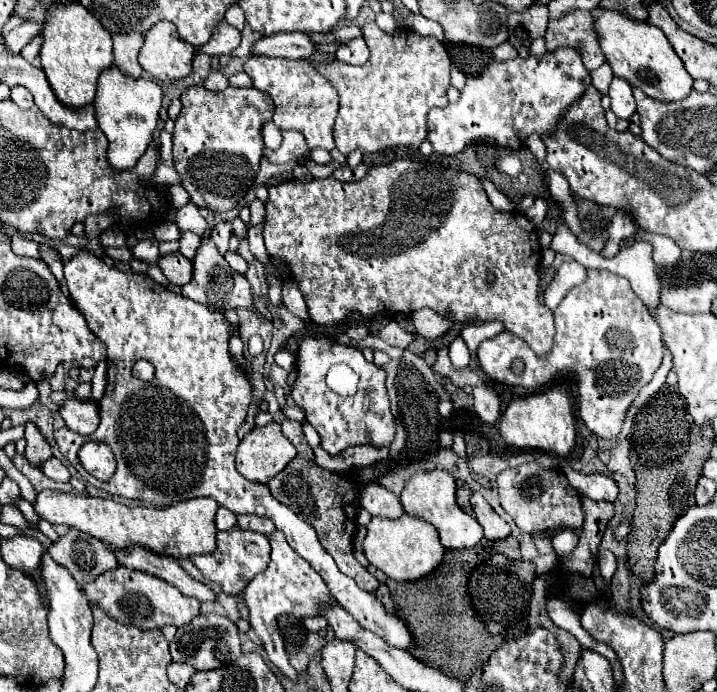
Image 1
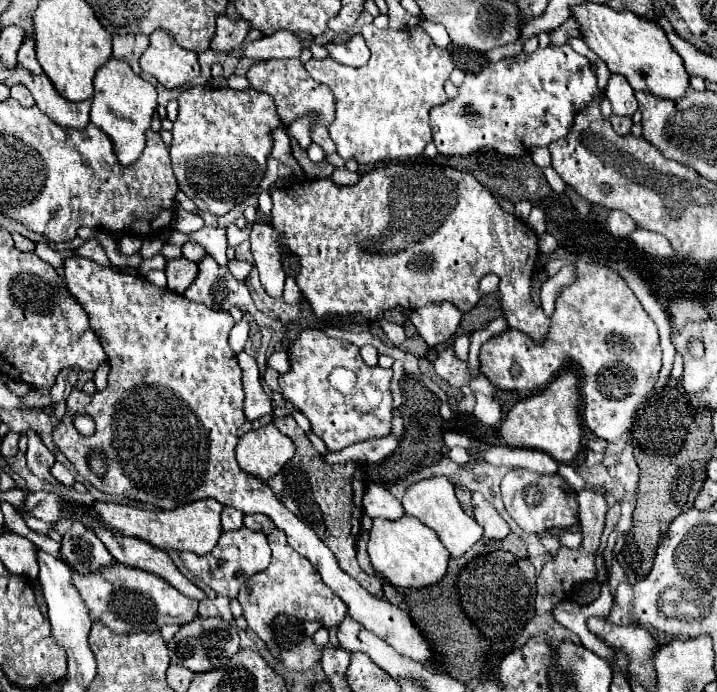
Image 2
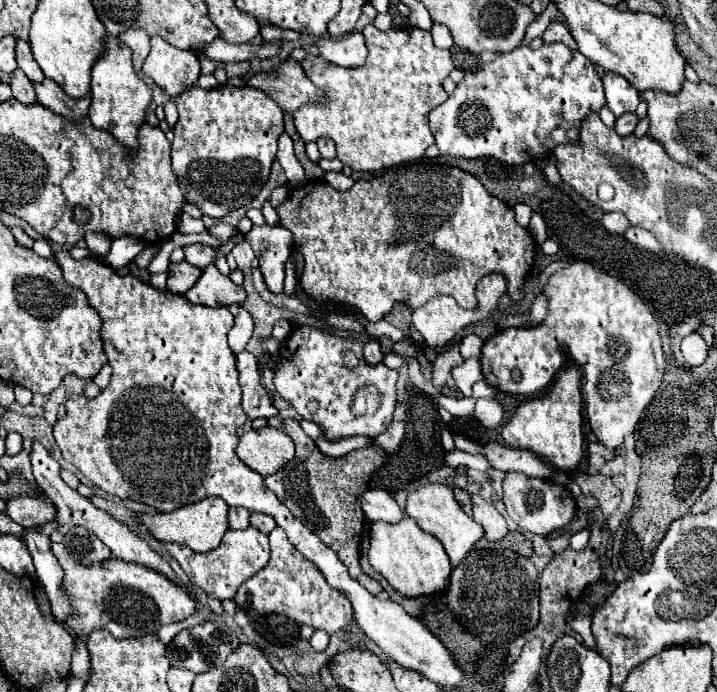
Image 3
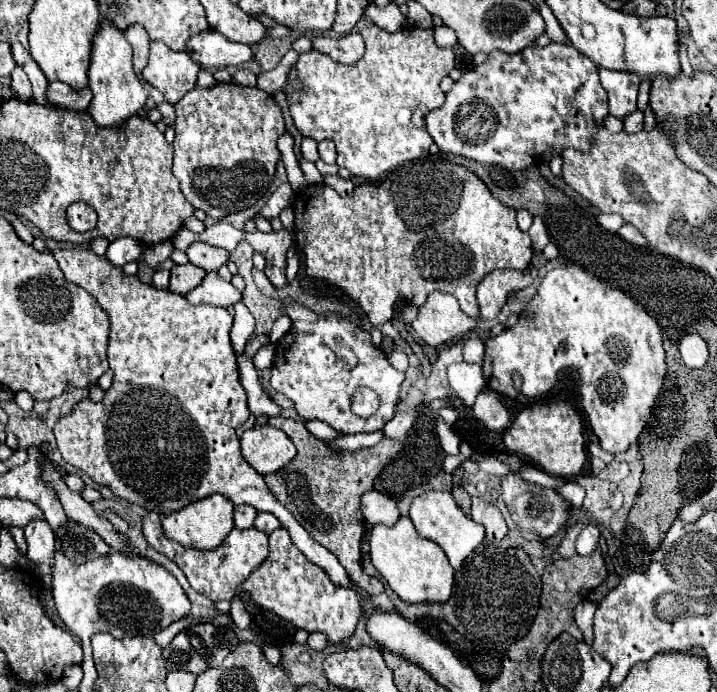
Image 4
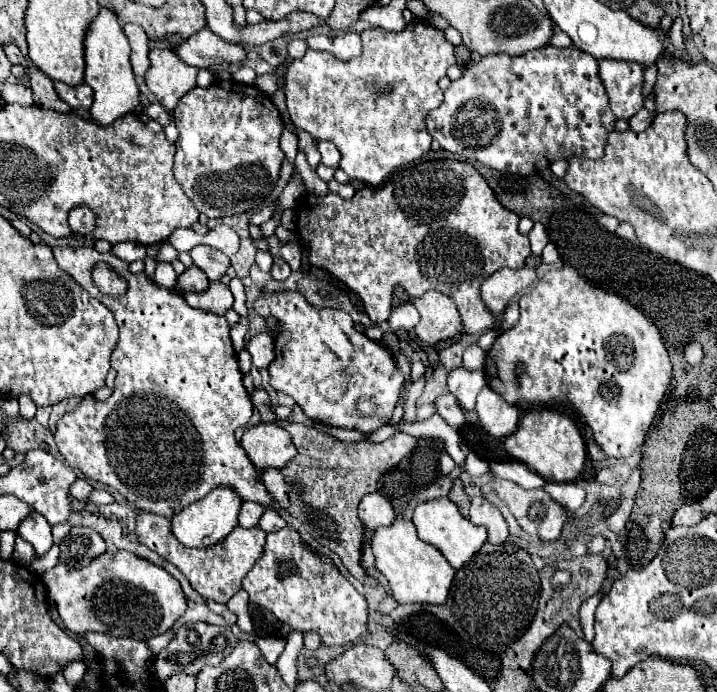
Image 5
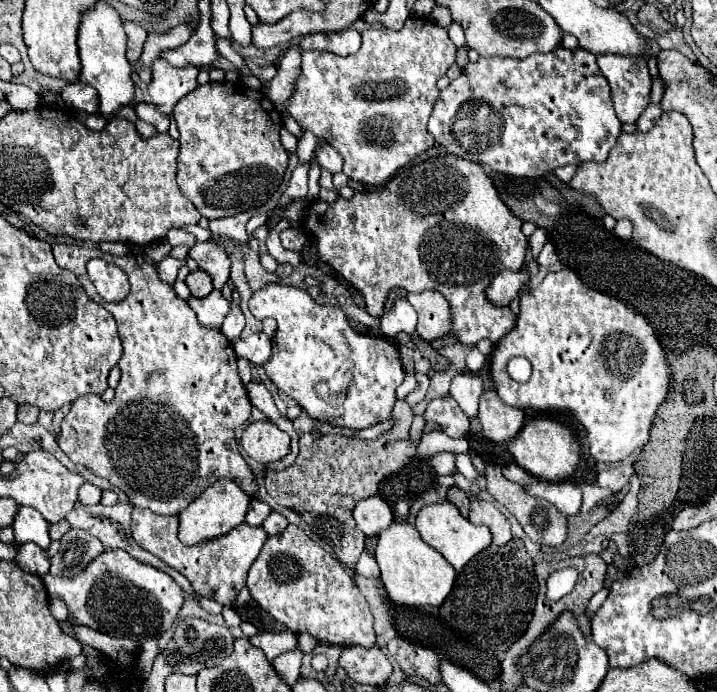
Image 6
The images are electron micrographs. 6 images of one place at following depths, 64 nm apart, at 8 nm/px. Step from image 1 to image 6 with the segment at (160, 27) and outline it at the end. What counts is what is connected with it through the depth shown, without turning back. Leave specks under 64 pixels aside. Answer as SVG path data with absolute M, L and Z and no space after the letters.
M156 58L152 62L152 80L148 84L152 104L156 104L162 114L172 114L176 102L198 86L198 72L200 68L178 68L168 64L164 58Z

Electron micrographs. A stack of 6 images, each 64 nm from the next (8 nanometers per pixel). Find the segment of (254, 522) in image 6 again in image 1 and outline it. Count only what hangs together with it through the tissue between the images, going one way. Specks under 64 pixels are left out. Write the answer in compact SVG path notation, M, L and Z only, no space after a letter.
M218 508L216 512L216 528L218 530L230 530L236 526L236 514L226 510L226 508Z

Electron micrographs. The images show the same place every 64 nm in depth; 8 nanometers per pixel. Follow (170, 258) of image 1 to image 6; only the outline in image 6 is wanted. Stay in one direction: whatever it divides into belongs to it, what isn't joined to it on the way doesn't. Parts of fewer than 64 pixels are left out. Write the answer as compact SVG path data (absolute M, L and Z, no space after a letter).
M204 270L190 272L184 282L186 282L186 286L190 288L192 296L198 296L198 298L208 296L208 294L212 292L212 288L214 288L214 286L212 286L212 278L210 278Z

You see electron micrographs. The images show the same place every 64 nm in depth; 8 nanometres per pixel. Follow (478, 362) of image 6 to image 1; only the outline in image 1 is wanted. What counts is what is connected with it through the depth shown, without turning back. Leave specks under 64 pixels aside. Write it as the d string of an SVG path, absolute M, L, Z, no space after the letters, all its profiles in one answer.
M458 336L452 344L450 344L450 360L454 367L464 368L467 367L470 363L470 352L466 342Z

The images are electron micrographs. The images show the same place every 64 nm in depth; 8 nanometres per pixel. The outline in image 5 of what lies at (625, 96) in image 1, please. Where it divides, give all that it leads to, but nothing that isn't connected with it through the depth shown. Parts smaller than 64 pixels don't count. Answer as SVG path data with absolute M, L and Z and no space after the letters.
M602 60L598 62L598 66L614 116L628 120L644 104L642 100L644 68L640 64L628 64L616 60Z

